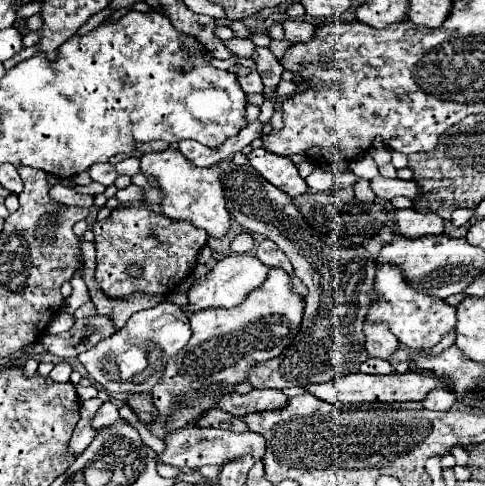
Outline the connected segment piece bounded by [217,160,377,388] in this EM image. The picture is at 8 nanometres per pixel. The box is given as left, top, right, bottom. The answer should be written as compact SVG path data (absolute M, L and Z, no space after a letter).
M221 160L221 186L227 200L227 210L243 228L273 240L291 260L295 274L305 282L309 294L301 330L293 344L281 356L255 364L247 382L253 388L289 388L309 382L327 382L343 374L359 372L359 366L369 358L365 352L363 320L369 304L377 300L375 292L375 258L359 244L315 232L291 202L291 196L279 192L251 166L237 166L233 160Z

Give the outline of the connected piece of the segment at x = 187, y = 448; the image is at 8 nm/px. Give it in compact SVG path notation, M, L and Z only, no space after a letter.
M181 428L181 432L167 432L165 450L155 456L157 462L177 466L177 468L201 468L205 464L225 464L233 458L251 454L255 460L261 460L265 454L265 438L255 432L229 432L217 428Z

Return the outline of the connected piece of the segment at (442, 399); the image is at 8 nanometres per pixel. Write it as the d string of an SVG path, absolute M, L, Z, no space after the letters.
M433 388L433 392L429 392L429 396L425 398L423 406L427 410L445 412L445 410L451 410L451 406L455 404L455 400L457 400L457 396L449 388Z

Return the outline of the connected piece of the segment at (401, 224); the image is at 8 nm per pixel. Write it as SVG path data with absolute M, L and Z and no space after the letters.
M411 208L395 210L395 232L405 238L421 238L427 234L443 234L443 220L431 212L417 212Z

